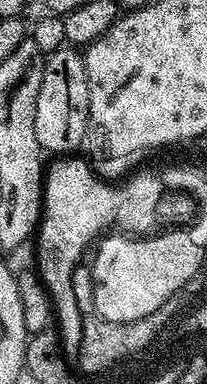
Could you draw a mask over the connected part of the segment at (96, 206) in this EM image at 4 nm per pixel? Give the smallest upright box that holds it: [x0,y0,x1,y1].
[36,157,164,357]

